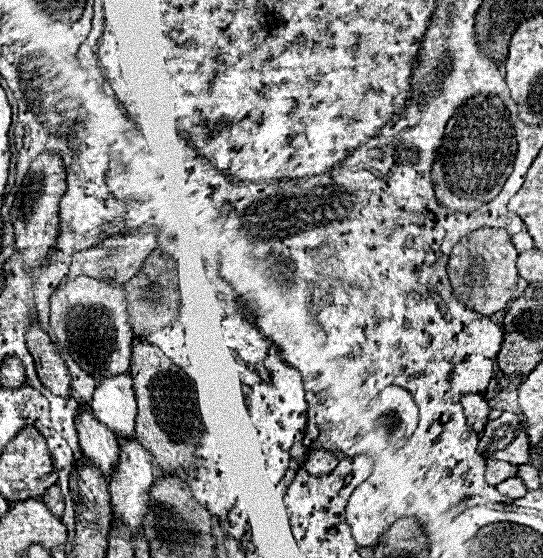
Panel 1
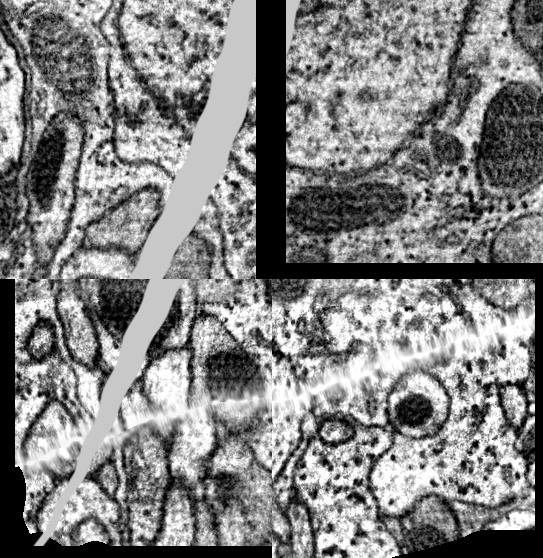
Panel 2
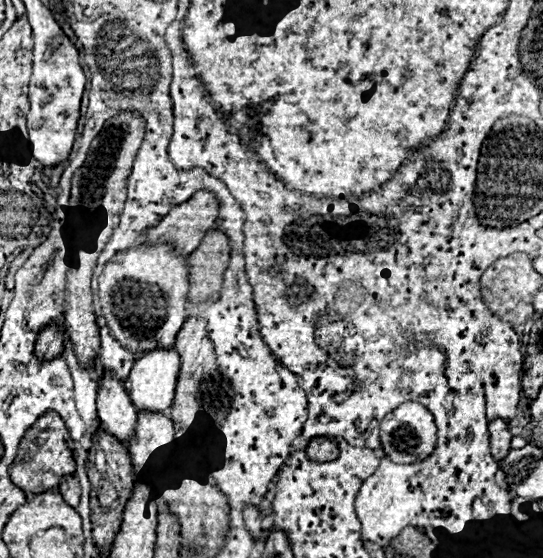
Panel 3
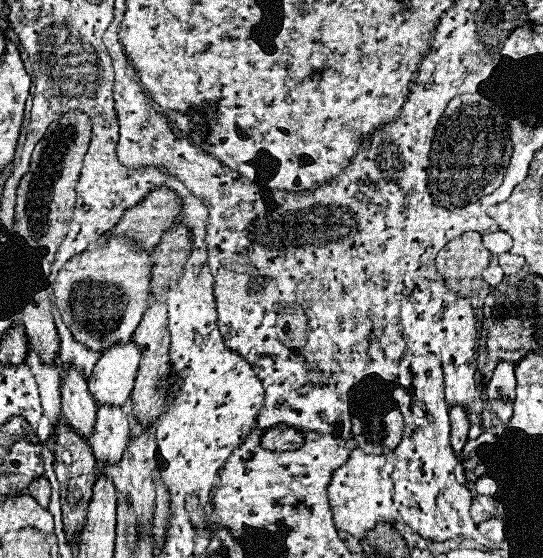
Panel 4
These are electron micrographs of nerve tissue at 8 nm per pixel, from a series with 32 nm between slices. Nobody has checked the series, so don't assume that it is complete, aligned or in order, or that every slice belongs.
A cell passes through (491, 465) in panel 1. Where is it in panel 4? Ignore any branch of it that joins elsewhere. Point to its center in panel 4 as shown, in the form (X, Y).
(482, 507)

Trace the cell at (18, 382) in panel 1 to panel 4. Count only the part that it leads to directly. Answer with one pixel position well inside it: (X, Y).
(13, 350)

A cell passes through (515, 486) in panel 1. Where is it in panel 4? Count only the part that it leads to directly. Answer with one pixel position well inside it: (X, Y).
(495, 530)

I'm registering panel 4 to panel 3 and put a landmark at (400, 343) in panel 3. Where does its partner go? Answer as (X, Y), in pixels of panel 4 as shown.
(362, 333)

